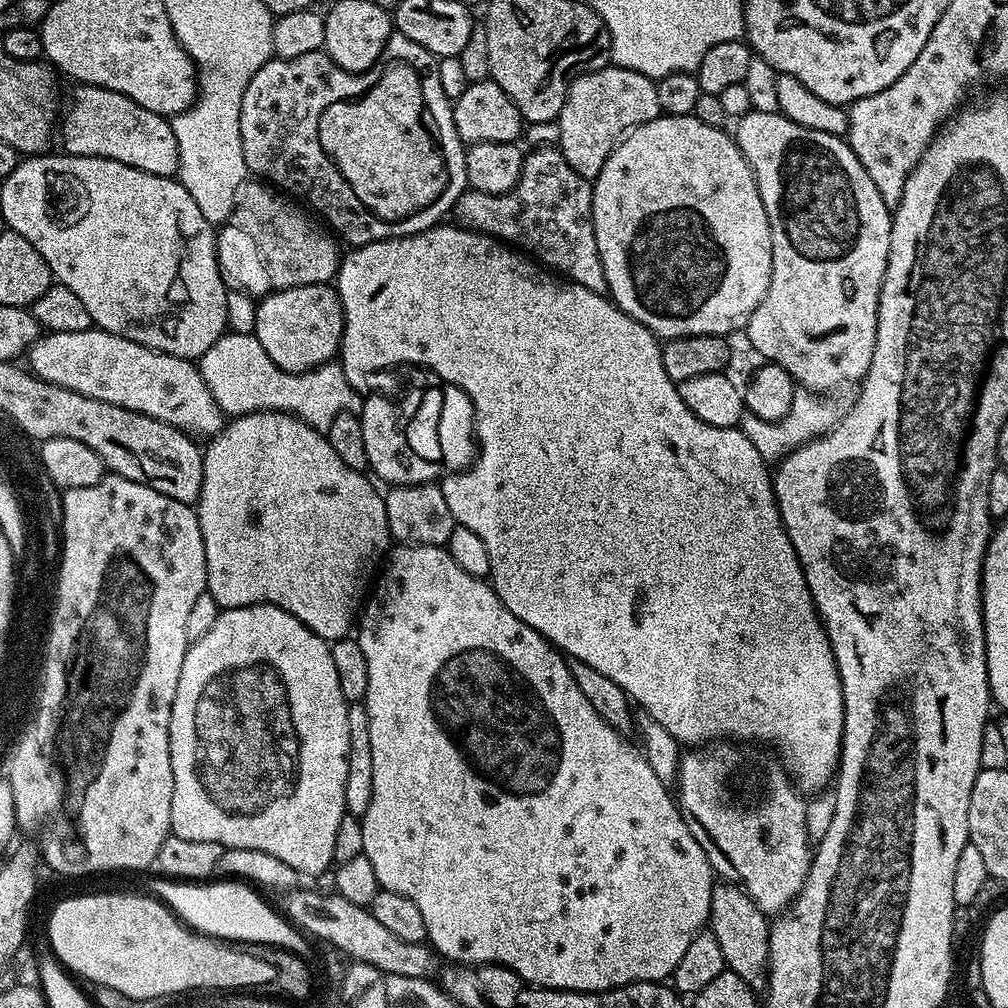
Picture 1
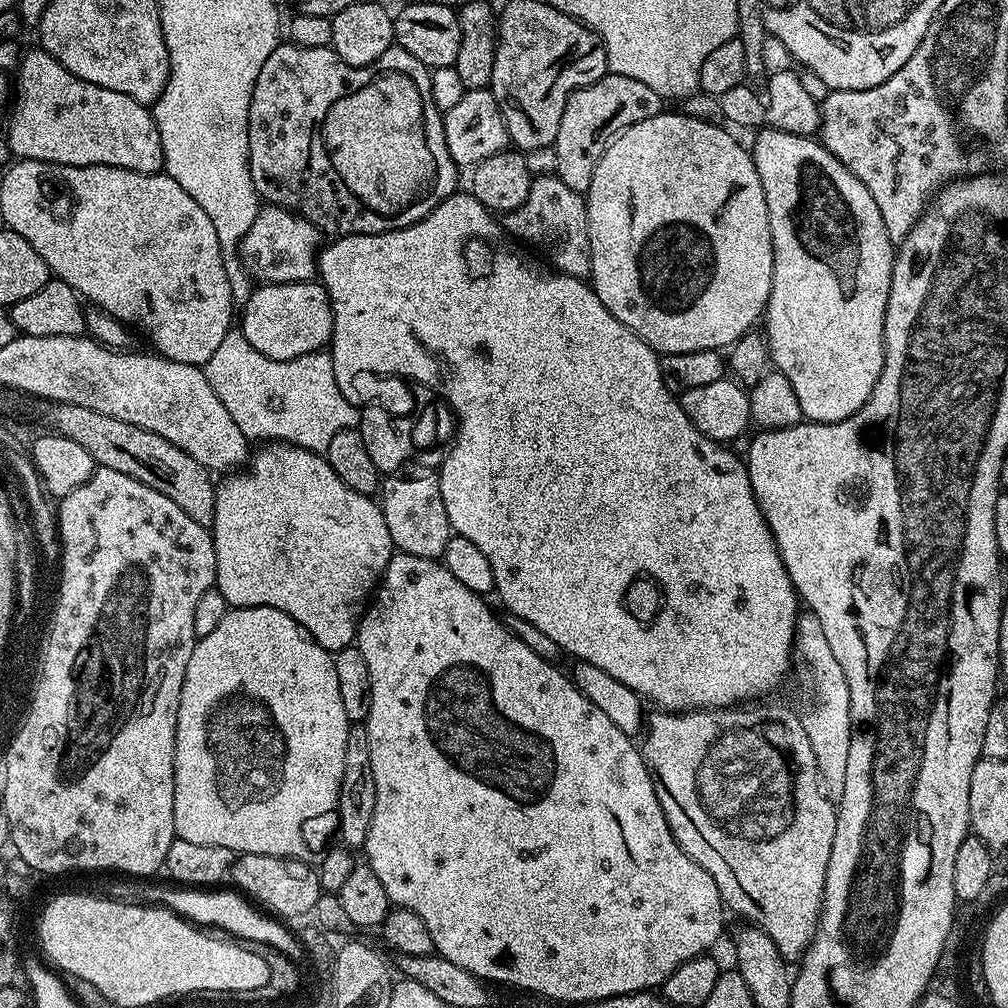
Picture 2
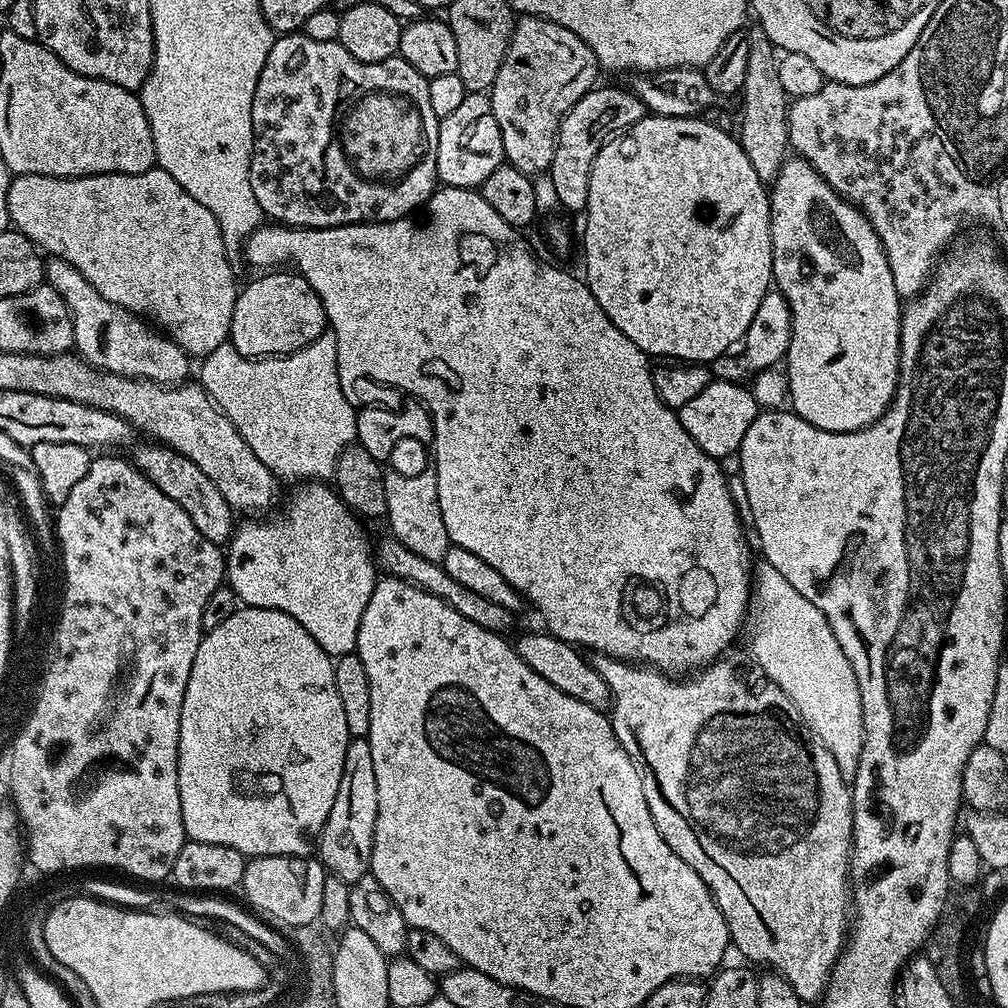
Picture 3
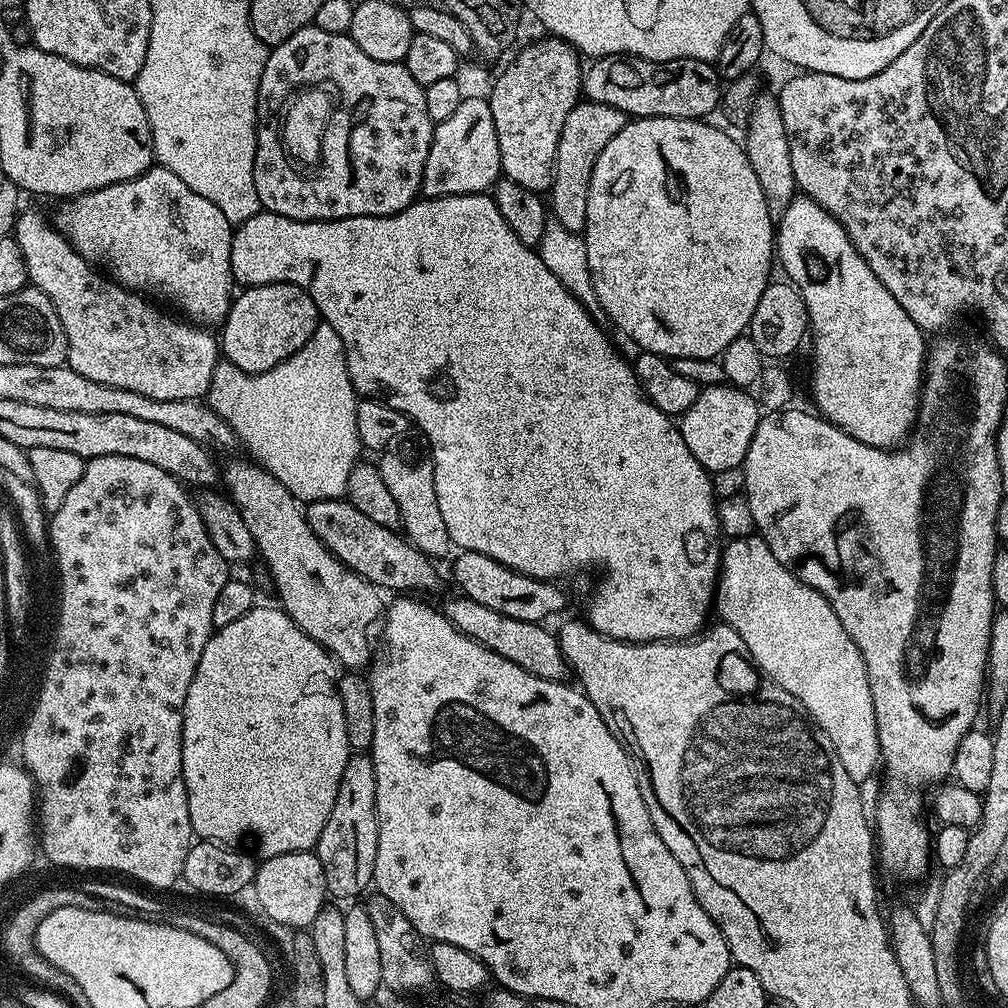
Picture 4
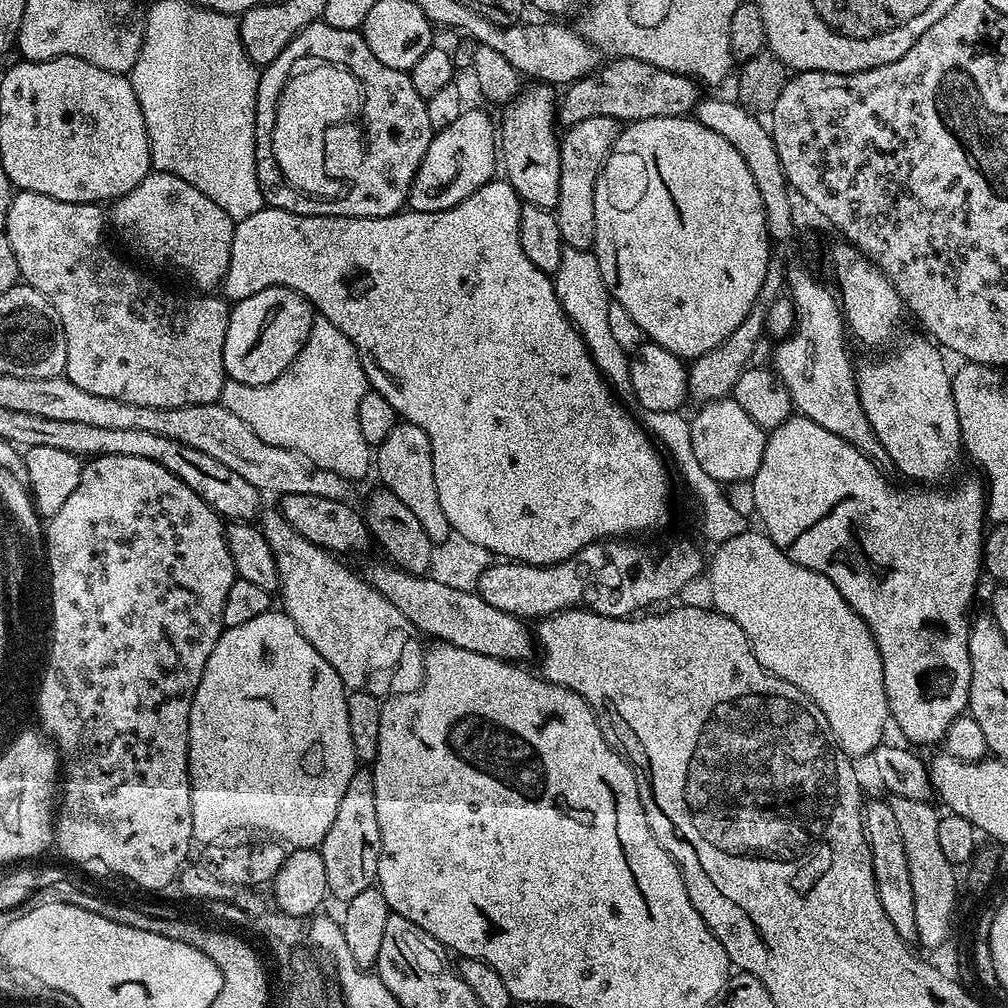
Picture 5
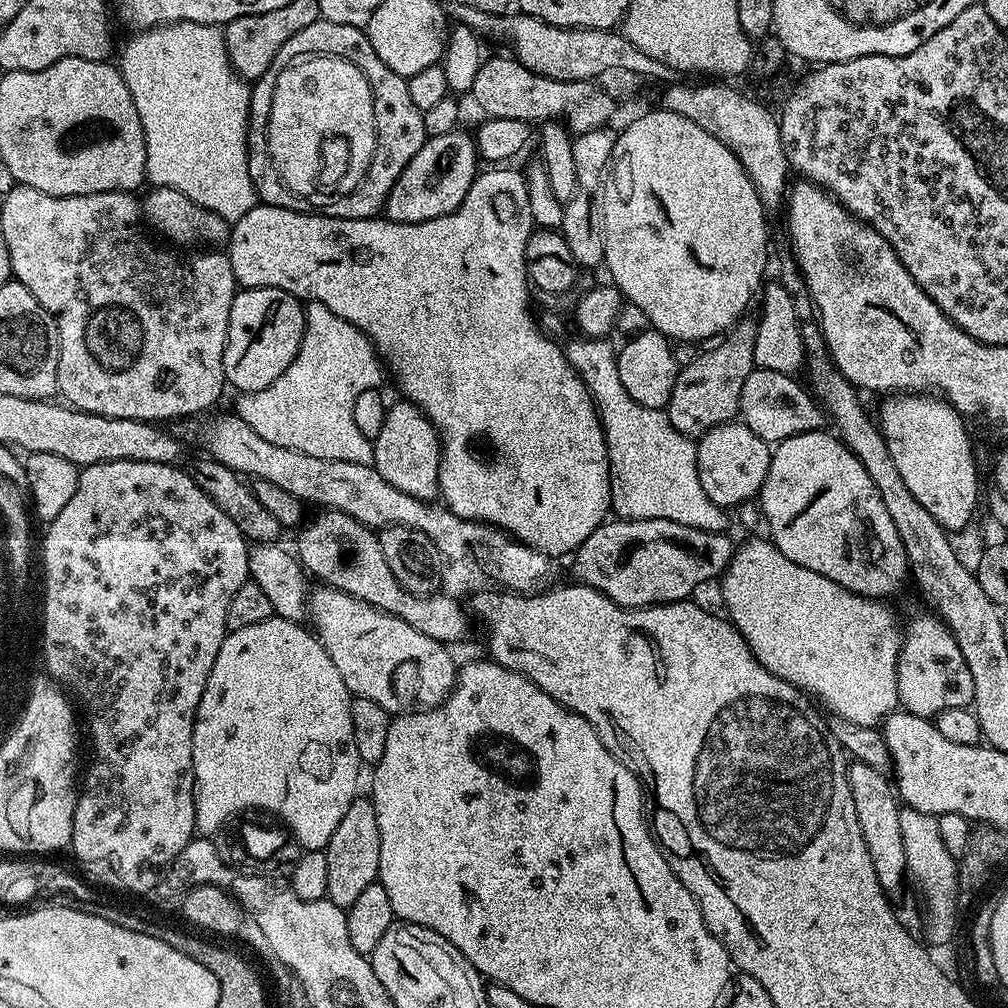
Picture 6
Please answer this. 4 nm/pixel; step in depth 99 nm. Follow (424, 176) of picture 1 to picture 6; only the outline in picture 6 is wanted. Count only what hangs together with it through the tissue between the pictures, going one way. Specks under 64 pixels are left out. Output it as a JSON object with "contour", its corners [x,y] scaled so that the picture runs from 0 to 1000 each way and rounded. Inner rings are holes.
{"contour":[[[320,18],[313,20],[312,26],[304,26],[304,30],[296,30],[296,34],[292,34],[292,38],[288,38],[288,42],[284,42],[284,46],[276,50],[276,58],[272,58],[268,69],[260,73],[260,77],[249,84],[250,108],[246,111],[246,164],[255,195],[261,201],[296,210],[296,196],[288,198],[274,179],[276,171],[270,167],[276,167],[276,165],[266,163],[266,157],[262,151],[262,145],[266,145],[266,137],[260,137],[260,135],[262,135],[262,117],[266,117],[264,99],[268,97],[268,89],[274,79],[274,71],[290,60],[292,52],[298,52],[298,46],[306,46],[306,50],[319,50],[319,52],[331,52],[331,54],[345,56],[353,63],[357,63],[369,79],[369,85],[373,91],[371,107],[375,107],[375,117],[369,119],[373,121],[369,129],[375,129],[377,143],[369,143],[369,151],[363,161],[363,167],[359,175],[353,179],[353,183],[349,185],[349,196],[341,198],[341,181],[347,175],[347,165],[349,165],[349,143],[347,143],[347,135],[339,131],[327,133],[331,137],[327,137],[327,143],[321,145],[321,190],[327,190],[327,206],[323,206],[323,214],[338,214],[348,218],[363,218],[372,215],[380,207],[391,181],[397,176],[399,169],[403,169],[407,157],[411,157],[411,153],[419,149],[423,138],[421,113],[415,109],[415,105],[411,105],[407,97],[404,78],[391,73],[391,69],[387,69],[387,65],[383,65],[383,62],[379,62],[379,58],[371,54],[371,46],[367,46],[362,29],[339,26],[335,22],[327,22]]]}

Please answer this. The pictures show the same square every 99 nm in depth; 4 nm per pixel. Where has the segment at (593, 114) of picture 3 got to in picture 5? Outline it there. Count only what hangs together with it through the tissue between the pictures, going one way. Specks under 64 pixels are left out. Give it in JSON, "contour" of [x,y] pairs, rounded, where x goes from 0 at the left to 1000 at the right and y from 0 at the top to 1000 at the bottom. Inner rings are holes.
{"contour":[[[585,116],[559,128],[556,135],[554,200],[550,209],[554,228],[558,228],[563,245],[586,247],[589,243],[589,188],[616,130],[616,120],[607,116]]]}

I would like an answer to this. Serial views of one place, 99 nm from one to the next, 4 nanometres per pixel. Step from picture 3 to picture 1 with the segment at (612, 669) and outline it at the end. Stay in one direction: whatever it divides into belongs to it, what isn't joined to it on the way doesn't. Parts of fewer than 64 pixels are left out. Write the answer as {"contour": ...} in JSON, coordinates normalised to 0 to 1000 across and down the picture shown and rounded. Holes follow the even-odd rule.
{"contour":[[[707,736],[701,740],[688,741],[676,749],[675,764],[673,767],[673,783],[674,782],[675,790],[673,786],[673,801],[675,810],[681,815],[685,827],[688,827],[692,839],[696,839],[696,843],[704,855],[707,866],[709,866],[715,874],[734,878],[734,880],[742,886],[742,890],[760,907],[777,906],[779,902],[785,898],[786,894],[790,892],[791,887],[797,883],[808,848],[808,841],[804,836],[802,819],[800,817],[800,810],[802,808],[800,794],[794,783],[790,781],[786,771],[783,770],[782,763],[778,761],[777,757],[775,757],[765,745],[759,744],[757,741],[747,740],[742,736]]]}

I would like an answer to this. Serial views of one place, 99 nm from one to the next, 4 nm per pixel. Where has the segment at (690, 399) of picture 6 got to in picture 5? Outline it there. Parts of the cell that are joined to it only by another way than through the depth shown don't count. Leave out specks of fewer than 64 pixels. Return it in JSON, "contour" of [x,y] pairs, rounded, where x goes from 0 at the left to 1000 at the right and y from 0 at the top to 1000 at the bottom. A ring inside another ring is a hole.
{"contour":[[[770,246],[763,251],[760,273],[756,278],[756,285],[752,288],[748,304],[744,306],[744,311],[736,317],[735,322],[728,327],[727,331],[718,340],[714,340],[708,347],[699,352],[691,354],[686,360],[683,368],[683,388],[686,396],[690,399],[701,399],[704,397],[717,396],[725,390],[725,387],[741,363],[745,360],[745,355],[750,346],[751,339],[756,336],[759,330],[759,317],[761,308],[775,293],[779,285],[779,268],[782,256],[776,252],[776,248]]]}

